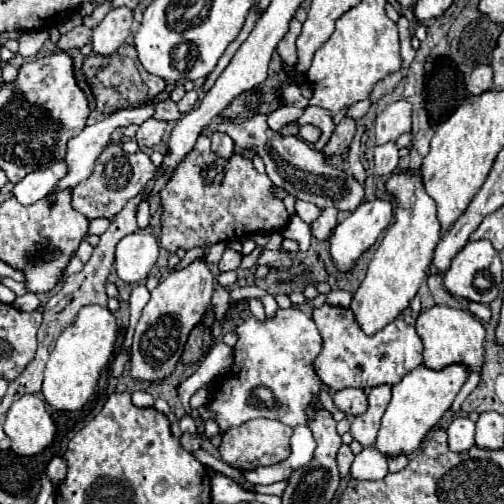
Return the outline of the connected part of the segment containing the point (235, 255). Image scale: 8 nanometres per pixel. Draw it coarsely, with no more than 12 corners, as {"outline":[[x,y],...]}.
{"outline":[[228,249],[222,255],[220,271],[240,267],[242,253]]}

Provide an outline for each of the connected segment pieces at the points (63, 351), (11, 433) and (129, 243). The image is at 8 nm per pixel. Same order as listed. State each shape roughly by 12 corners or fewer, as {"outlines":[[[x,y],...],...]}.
{"outlines":[[[88,305],[58,337],[44,369],[52,409],[94,395],[116,333],[110,309]],[[38,395],[8,409],[4,433],[28,457],[54,441],[56,427]],[[148,231],[116,245],[116,271],[126,283],[148,277],[158,241]]]}

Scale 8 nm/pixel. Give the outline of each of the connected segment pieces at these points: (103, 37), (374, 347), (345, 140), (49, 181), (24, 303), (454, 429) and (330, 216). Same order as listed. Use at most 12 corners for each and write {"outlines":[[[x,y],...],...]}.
{"outlines":[[[112,7],[92,49],[112,55],[132,31],[132,9]],[[322,305],[314,323],[324,385],[396,385],[422,365],[402,317],[368,337],[350,309]],[[344,117],[322,149],[324,157],[342,155],[350,145],[356,123]],[[64,161],[32,171],[12,195],[22,205],[44,199],[64,177]],[[34,293],[16,297],[12,305],[18,311],[34,311],[40,301]],[[456,417],[446,429],[450,451],[474,445],[474,423]],[[336,207],[322,209],[312,223],[312,235],[320,241],[334,233]]]}

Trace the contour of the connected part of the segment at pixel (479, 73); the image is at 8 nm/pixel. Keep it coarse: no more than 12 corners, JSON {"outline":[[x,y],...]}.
{"outline":[[480,65],[466,79],[470,95],[492,89],[492,67]]}

